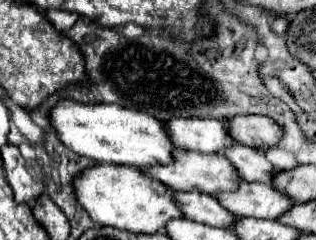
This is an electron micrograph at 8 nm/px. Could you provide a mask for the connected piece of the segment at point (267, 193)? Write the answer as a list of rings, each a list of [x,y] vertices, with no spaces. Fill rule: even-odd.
[[[243,181],[235,193],[221,195],[217,199],[223,203],[223,207],[229,207],[229,211],[237,217],[255,217],[255,219],[271,219],[271,221],[277,221],[281,215],[285,215],[285,211],[289,211],[289,207],[295,205],[293,199],[269,187],[269,183],[247,183],[247,181]]]

